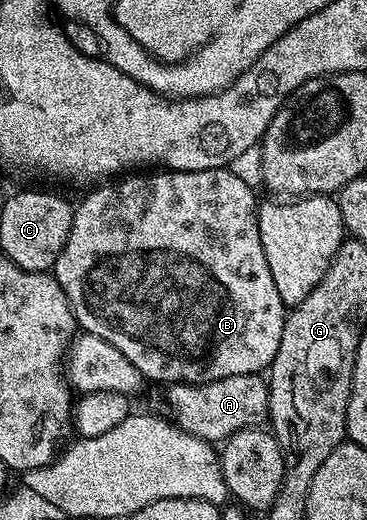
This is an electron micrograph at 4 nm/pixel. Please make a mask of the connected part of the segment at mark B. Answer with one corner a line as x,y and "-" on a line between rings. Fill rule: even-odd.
230,168
139,172
134,176
120,177
110,184
96,186
99,187
83,203
75,206
73,228
69,228
69,240
65,240
65,248
61,248
61,256
57,256
53,267
54,276
61,284
67,303
75,313
76,323
86,333
101,336
101,340
113,344
113,348
117,348
117,352
121,352
121,356
125,356
125,360
129,360
129,364
133,364
133,368
141,371
144,379
150,381
152,378
155,382
163,382
162,384
194,384
212,382
229,376
262,375
277,356
277,348
281,348
285,307
277,292
277,284
273,284
273,272
269,272
269,264
261,248
257,197
255,198
253,192
255,190
235,176

